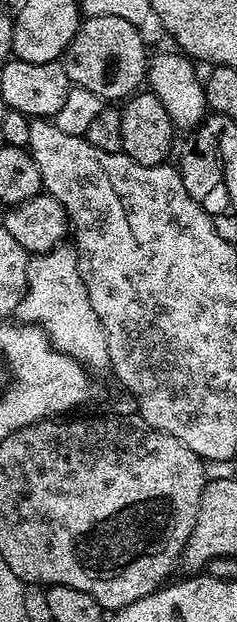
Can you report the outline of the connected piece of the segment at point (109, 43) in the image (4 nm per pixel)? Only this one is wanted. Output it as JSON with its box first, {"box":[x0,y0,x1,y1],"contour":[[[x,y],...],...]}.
{"box":[61,16,149,102],"contour":[[[88,16],[80,23],[73,42],[69,42],[61,63],[74,87],[90,90],[104,102],[123,102],[144,87],[149,48],[133,22],[116,16]]]}

